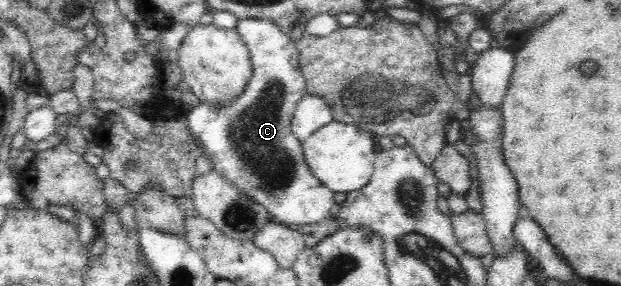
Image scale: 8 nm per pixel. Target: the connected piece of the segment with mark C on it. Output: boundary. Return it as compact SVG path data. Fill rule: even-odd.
M238 19L236 27L238 35L241 40L245 43L247 50L249 51L252 71L250 74L250 79L246 83L246 87L242 89L242 93L232 99L230 103L213 103L213 101L199 101L199 104L194 106L186 115L186 128L190 132L192 139L196 140L196 144L200 148L200 151L206 158L208 162L212 165L212 171L219 174L219 177L226 179L235 189L246 195L251 201L254 201L257 205L260 205L271 217L272 221L278 222L279 224L284 224L285 226L290 225L309 225L312 223L319 223L326 216L330 215L330 208L335 204L334 196L332 191L329 191L324 184L320 182L311 172L308 163L305 160L305 155L303 154L303 145L293 132L291 128L291 119L296 109L297 103L306 95L306 80L300 69L299 53L297 50L296 41L292 39L290 34L287 32L280 31L280 28L271 21L265 19Z

